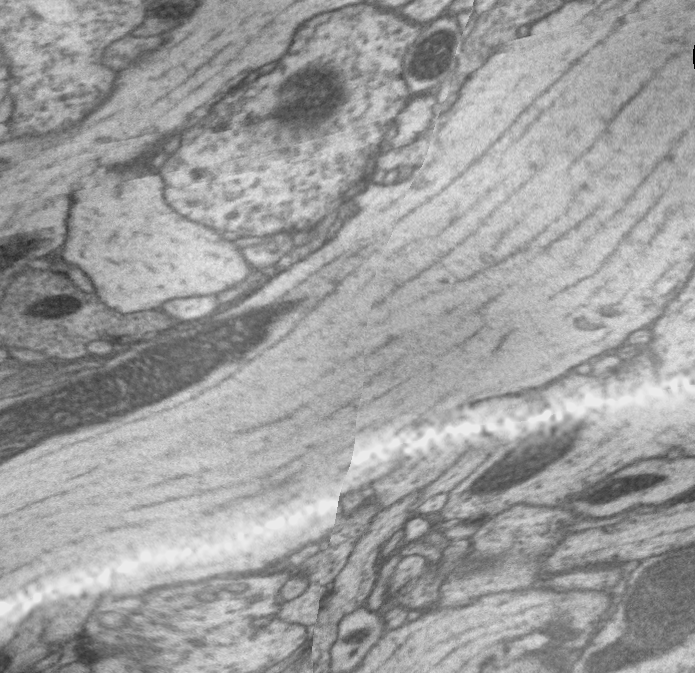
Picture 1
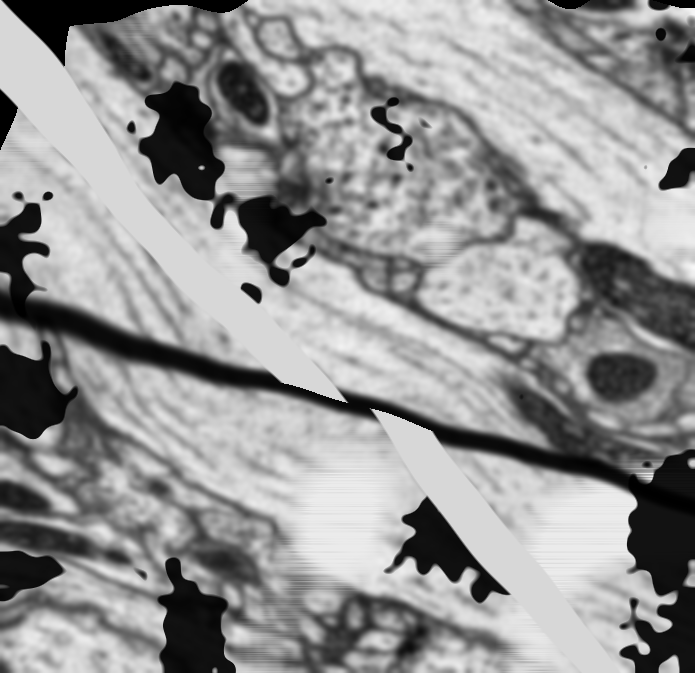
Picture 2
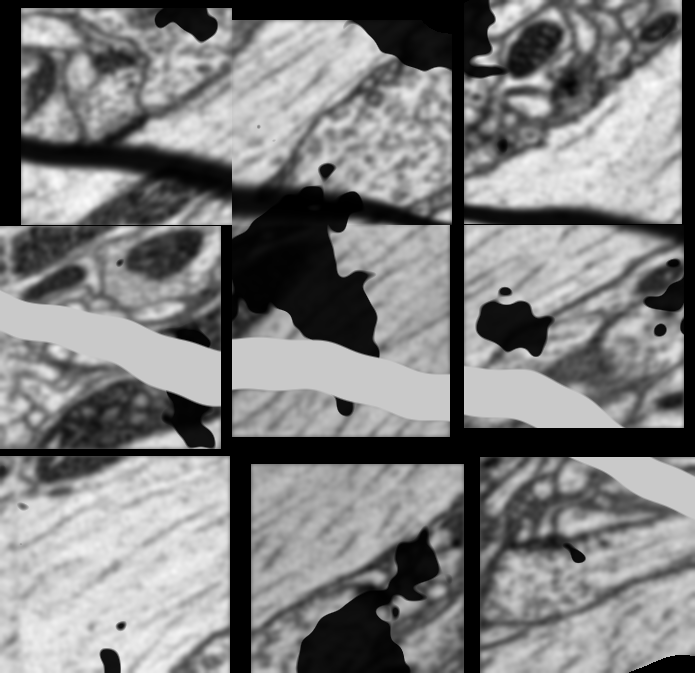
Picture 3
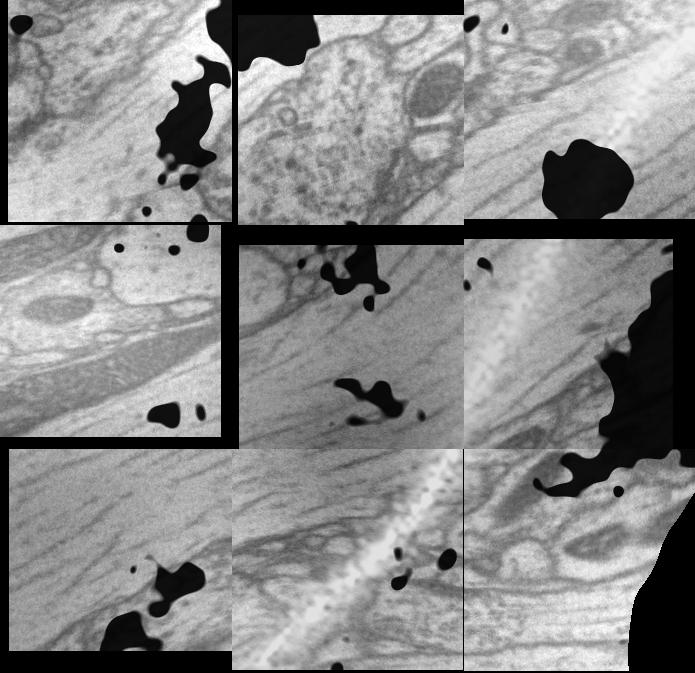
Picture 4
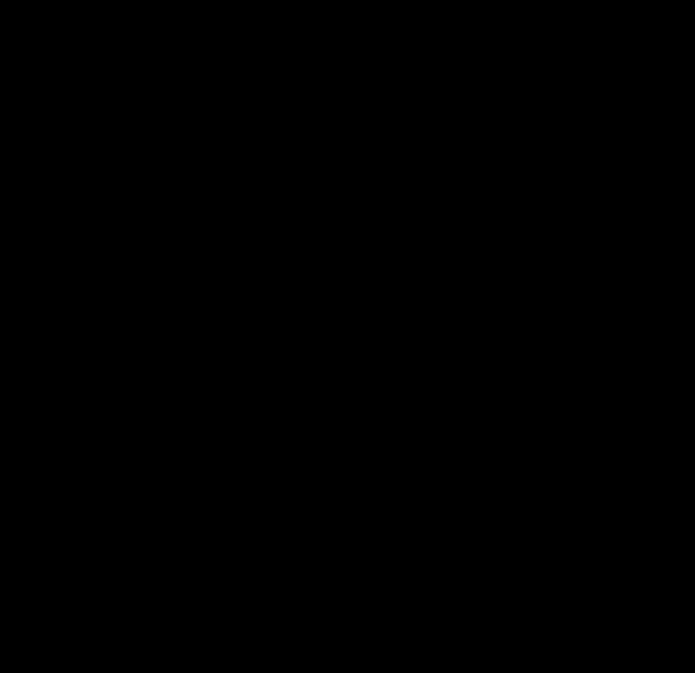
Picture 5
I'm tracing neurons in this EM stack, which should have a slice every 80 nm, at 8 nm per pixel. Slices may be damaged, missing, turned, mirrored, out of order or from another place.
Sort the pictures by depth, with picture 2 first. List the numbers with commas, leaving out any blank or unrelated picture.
2, 3, 4, 1

